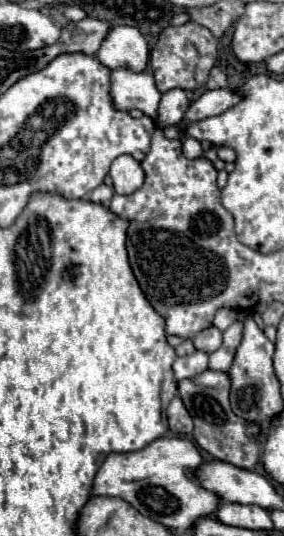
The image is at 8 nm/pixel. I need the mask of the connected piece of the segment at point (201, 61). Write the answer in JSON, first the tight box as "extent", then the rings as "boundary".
{"extent":[151,21,217,93],"boundary":[[[187,21],[179,27],[165,27],[151,49],[151,71],[157,83],[157,89],[161,93],[167,93],[171,89],[185,89],[195,91],[201,89],[207,83],[209,71],[213,69],[217,59],[217,41],[211,35],[211,31],[199,23]]]}

